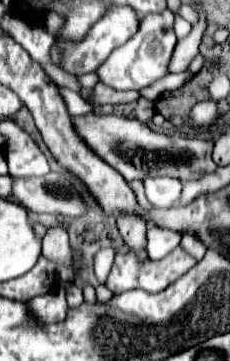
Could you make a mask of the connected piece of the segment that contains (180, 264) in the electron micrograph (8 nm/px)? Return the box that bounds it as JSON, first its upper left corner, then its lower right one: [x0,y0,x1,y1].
[107,247,197,295]

